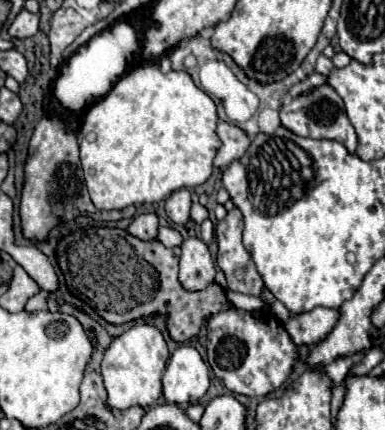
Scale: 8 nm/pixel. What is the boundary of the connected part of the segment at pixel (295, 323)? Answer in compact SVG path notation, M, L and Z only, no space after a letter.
M315 308L311 312L291 316L283 326L289 338L295 342L295 346L305 346L323 340L335 326L337 318L339 318L337 310Z

